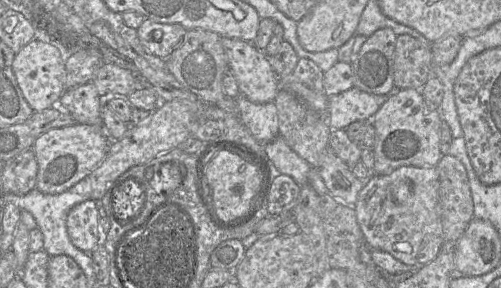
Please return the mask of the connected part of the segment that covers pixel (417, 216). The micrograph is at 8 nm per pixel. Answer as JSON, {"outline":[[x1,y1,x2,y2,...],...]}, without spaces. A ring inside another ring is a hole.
{"outline":[[401,166,386,175,372,175,353,206,365,244,387,252,398,261,421,267,436,258,443,246,443,228,439,214,439,176,436,167]]}

